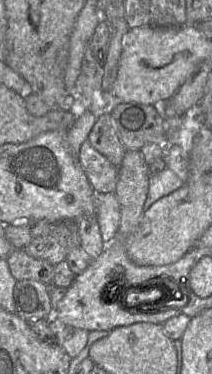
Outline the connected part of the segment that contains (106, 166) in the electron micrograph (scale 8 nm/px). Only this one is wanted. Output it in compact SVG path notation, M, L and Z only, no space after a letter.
M88 140L80 147L78 161L96 193L114 193L119 167L96 151Z

